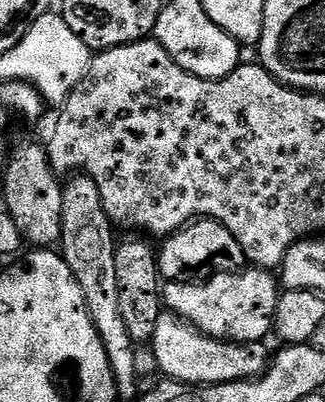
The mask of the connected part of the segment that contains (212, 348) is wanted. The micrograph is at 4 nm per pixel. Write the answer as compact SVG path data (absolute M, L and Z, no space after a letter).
M163 313L155 321L155 333L151 340L153 359L160 373L166 379L176 379L179 383L208 385L211 383L234 383L237 379L255 379L264 372L270 358L265 352L266 344L234 343L223 339L212 339L180 319L178 315Z

